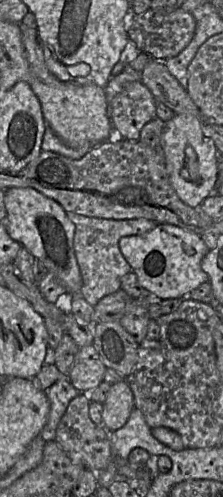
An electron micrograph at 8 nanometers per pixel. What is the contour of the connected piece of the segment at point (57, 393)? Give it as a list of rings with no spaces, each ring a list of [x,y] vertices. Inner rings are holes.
[[[60,376],[48,390],[46,395],[50,403],[50,412],[47,422],[41,431],[45,442],[55,439],[56,429],[61,417],[64,415],[70,401],[81,394],[67,377]]]

